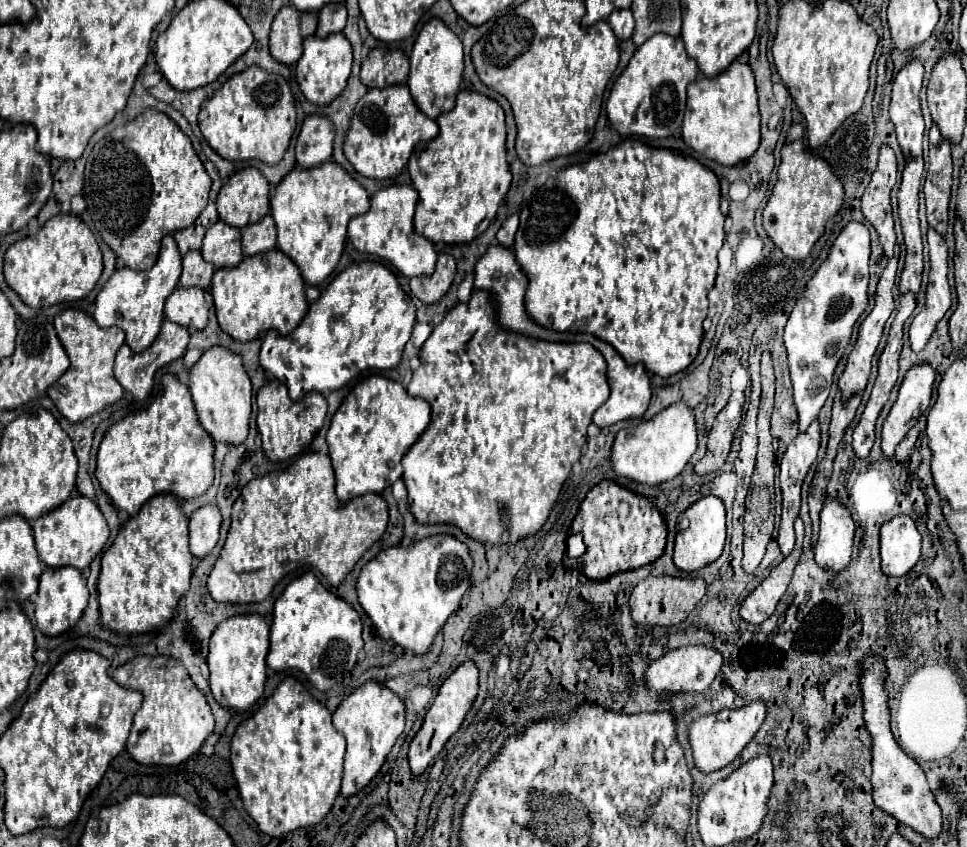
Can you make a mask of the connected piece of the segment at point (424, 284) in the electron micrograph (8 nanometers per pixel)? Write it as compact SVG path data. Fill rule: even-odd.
M440 254L436 262L436 272L430 276L410 278L410 290L424 304L436 304L450 288L456 274L456 262L448 254Z

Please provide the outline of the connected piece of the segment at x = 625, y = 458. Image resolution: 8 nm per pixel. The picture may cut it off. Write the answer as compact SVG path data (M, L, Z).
M676 402L658 412L654 418L644 420L634 428L620 430L612 446L612 466L614 472L620 476L632 478L640 484L656 486L676 478L688 464L690 456L696 452L696 446L698 428L694 410L686 402Z

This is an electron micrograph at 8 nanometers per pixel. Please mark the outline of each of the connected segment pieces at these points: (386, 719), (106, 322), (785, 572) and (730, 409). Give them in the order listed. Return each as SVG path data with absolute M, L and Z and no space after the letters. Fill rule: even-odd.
M368 680L358 690L354 690L332 716L334 726L344 734L348 742L346 758L344 758L344 780L342 780L342 796L356 796L362 788L370 784L370 780L382 768L388 752L394 748L396 740L404 732L406 724L406 706L404 700L398 698L390 688Z
M168 234L162 238L160 256L152 270L148 272L136 272L132 268L120 268L112 274L112 278L104 284L96 298L96 310L94 320L98 326L118 326L126 334L126 344L132 348L132 352L142 352L146 346L150 346L164 322L164 302L172 294L172 290L178 286L178 278L182 272L182 256L178 252L176 240Z
M798 516L798 520L796 520L796 546L794 546L794 550L792 550L792 554L790 556L786 556L772 572L770 572L770 576L752 592L752 594L748 594L746 596L746 600L742 602L742 608L740 608L740 616L746 620L746 622L750 622L750 624L760 624L760 622L764 622L766 618L770 618L770 614L776 610L776 604L780 602L780 598L784 596L784 592L788 590L788 584L790 584L790 578L792 578L792 572L794 572L794 568L796 568L796 564L798 564L798 560L800 560L800 554L802 554L802 540L804 540L804 522L800 520L800 516Z
M734 390L728 404L722 408L722 412L714 420L714 426L708 436L708 452L694 466L696 474L716 472L724 466L724 462L732 450L734 432L738 430L740 420L742 420L742 410L744 410L744 392Z

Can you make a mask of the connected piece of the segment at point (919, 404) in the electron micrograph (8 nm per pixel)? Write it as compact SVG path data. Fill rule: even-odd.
M916 362L904 376L898 390L898 398L882 426L882 450L884 456L894 456L896 444L906 436L906 432L918 422L926 412L932 396L932 384L936 370L930 364Z

